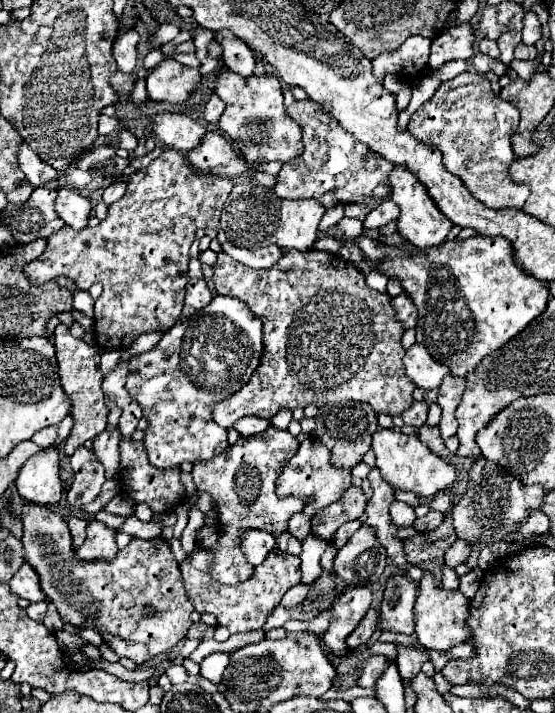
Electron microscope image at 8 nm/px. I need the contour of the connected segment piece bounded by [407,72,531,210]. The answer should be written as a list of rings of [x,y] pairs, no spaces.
[[[463,72],[457,78],[443,82],[435,96],[411,114],[407,128],[417,140],[441,150],[445,168],[485,206],[521,210],[531,188],[513,182],[509,176],[509,166],[515,160],[511,136],[517,122],[519,110],[509,102],[501,102],[501,98],[493,94],[489,80],[481,74]]]

